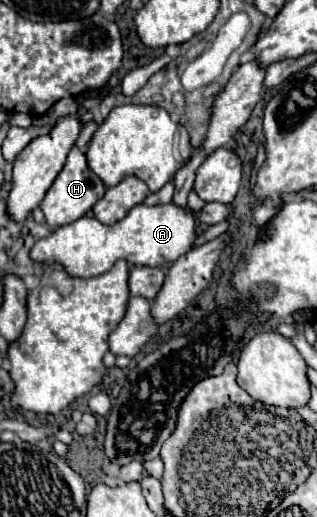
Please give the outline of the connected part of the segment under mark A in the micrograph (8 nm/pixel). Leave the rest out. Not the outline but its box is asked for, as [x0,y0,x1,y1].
[30,203,194,277]

